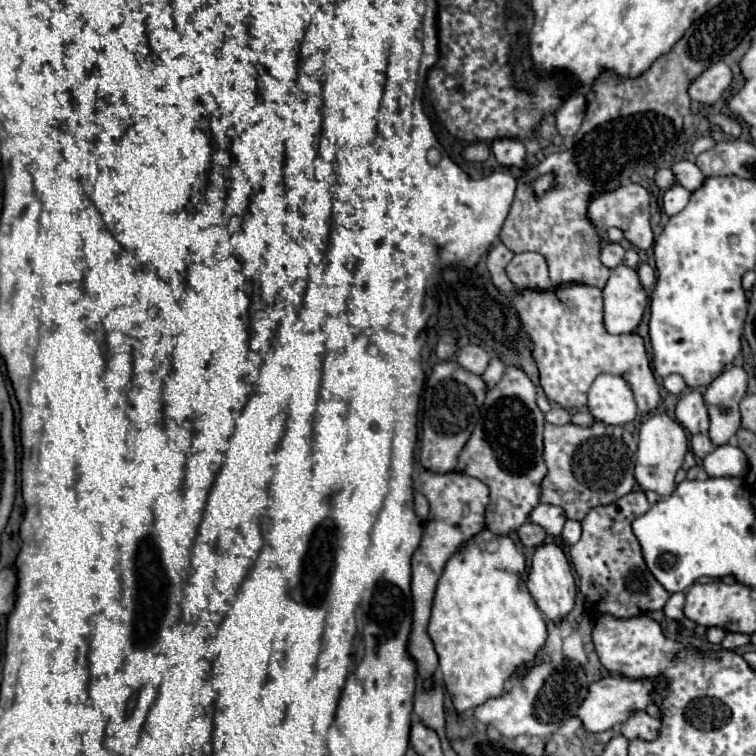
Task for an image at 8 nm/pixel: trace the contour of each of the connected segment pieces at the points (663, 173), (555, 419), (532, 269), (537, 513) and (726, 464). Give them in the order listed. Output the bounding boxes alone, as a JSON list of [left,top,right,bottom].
[[654,169,676,191],[544,407,570,425],[506,253,552,289],[530,503,566,537],[704,445,748,477]]

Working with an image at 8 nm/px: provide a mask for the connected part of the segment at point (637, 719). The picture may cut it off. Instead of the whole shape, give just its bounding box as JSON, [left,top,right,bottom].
[620,711,660,741]

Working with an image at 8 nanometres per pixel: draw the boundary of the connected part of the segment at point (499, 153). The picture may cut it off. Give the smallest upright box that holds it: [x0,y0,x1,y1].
[492,139,526,169]

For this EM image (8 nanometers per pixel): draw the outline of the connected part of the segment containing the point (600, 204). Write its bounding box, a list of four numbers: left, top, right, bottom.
[588,183,654,251]

